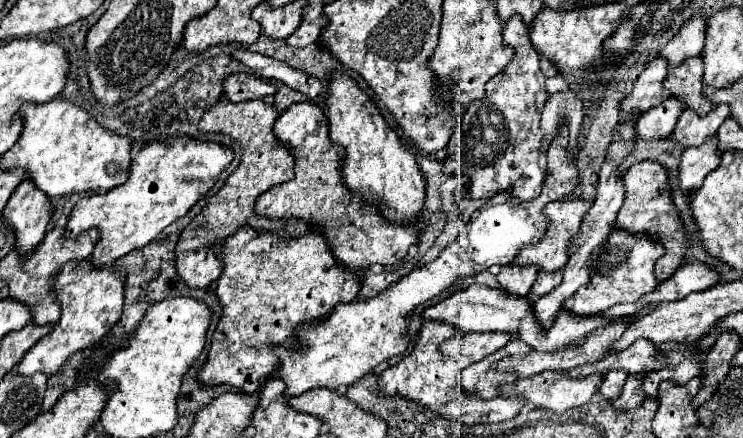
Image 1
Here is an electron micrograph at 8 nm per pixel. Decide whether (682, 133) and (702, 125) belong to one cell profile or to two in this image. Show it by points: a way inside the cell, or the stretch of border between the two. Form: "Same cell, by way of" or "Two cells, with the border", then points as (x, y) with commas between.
Same cell, by way of (692, 128)

